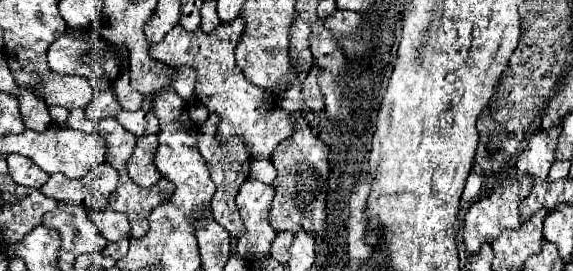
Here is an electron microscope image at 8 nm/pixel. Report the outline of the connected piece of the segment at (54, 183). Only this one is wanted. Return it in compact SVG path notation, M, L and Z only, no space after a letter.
M103 162L79 180L67 178L65 174L51 174L49 182L39 190L53 200L85 206L85 210L105 210L117 178L119 172L109 162Z

